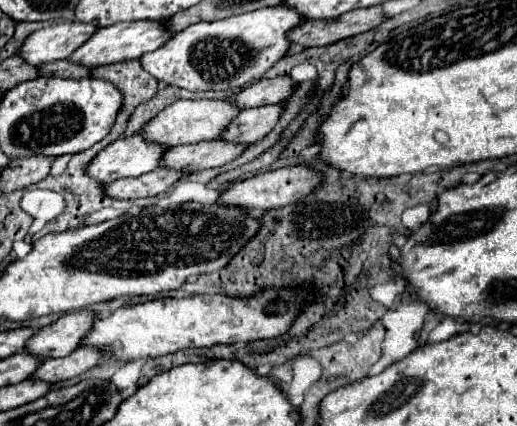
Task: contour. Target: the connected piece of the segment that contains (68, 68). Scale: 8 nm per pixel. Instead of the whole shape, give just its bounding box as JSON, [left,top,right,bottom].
[39,60,91,78]

